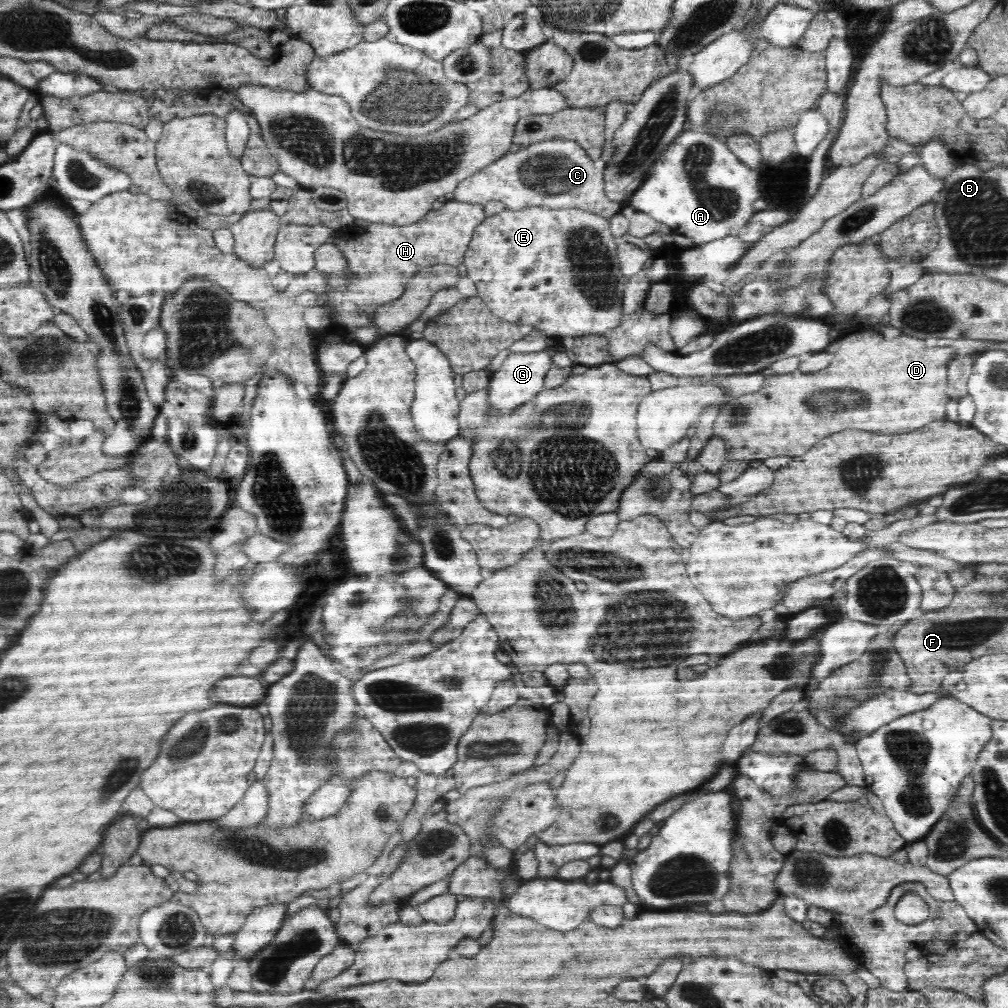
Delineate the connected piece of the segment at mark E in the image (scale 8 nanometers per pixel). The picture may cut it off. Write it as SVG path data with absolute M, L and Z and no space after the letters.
M538 206L522 210L504 209L499 214L487 217L472 234L468 250L465 252L464 265L467 268L467 276L473 279L480 297L484 304L498 317L506 322L517 325L532 326L543 331L549 337L562 336L586 336L586 335L607 335L608 332L616 329L622 324L622 318L626 315L622 312L622 300L628 277L624 276L617 258L617 239L612 236L609 221L602 216L591 214L585 210L575 207L564 209L550 209L549 207Z

